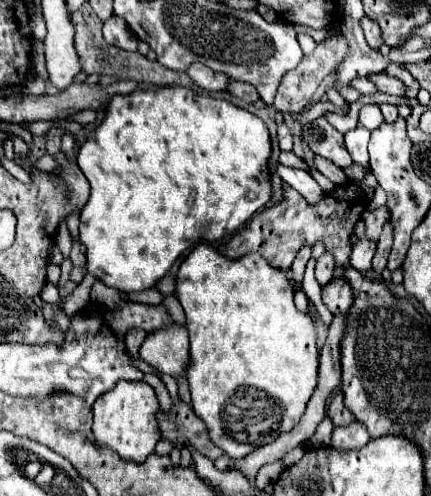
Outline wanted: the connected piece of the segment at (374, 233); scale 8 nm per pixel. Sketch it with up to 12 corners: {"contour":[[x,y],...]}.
{"contour":[[387,208],[365,210],[365,234],[379,242],[383,222],[389,218]]}

